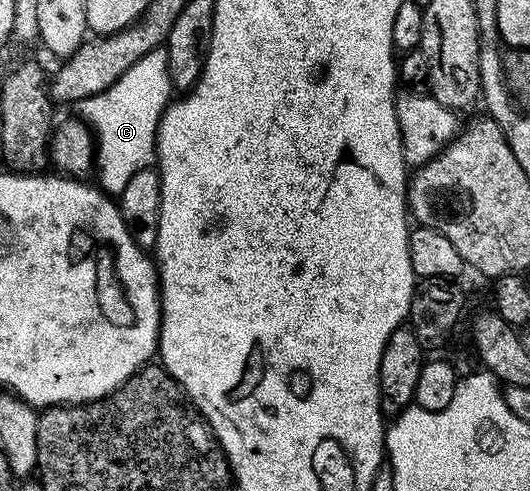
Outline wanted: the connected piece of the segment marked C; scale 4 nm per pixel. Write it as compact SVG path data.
M150 54L131 65L109 88L77 104L78 115L90 124L98 144L101 178L97 182L104 193L118 196L134 173L154 165L156 128L172 94L166 61L160 55Z

